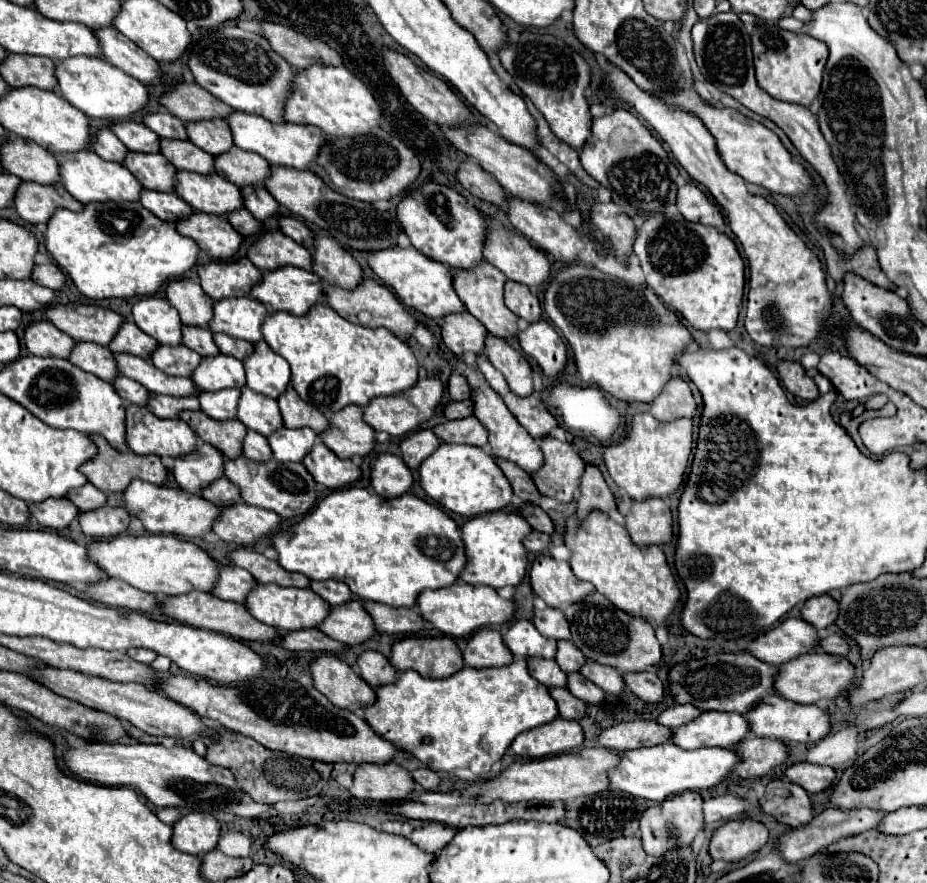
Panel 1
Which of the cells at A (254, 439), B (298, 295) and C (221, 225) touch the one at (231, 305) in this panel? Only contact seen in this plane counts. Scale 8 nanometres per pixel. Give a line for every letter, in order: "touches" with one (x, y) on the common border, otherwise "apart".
A: apart
B: touches (260, 301)
C: apart

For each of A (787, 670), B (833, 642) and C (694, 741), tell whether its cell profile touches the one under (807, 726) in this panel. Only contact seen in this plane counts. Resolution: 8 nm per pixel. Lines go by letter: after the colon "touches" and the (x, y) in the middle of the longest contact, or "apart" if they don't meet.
A: touches (793, 701)
B: apart
C: touches (747, 724)

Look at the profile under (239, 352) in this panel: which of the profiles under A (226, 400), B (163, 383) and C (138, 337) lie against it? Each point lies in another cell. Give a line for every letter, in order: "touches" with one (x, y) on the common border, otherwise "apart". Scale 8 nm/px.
A: apart
B: apart
C: apart

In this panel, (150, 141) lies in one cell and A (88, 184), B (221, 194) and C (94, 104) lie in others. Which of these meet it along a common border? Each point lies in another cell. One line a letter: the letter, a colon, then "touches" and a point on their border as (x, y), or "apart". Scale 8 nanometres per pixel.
A: apart
B: apart
C: touches (120, 119)

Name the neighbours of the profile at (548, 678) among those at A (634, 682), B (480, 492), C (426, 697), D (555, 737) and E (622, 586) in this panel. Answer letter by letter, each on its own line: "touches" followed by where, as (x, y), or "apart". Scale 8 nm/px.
A: apart
B: apart
C: touches (533, 676)
D: apart
E: apart

